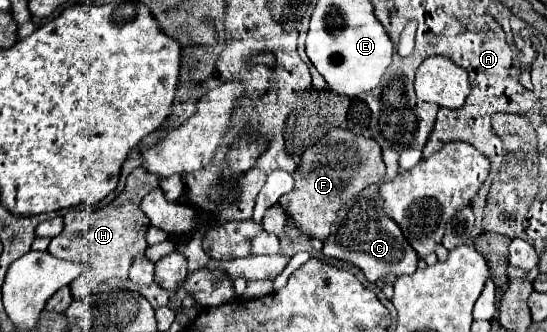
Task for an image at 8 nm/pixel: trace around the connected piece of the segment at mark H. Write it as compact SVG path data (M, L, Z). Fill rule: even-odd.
M135 168L127 176L125 190L105 208L71 208L71 212L65 214L63 234L53 238L47 250L57 258L75 260L85 266L85 272L71 284L71 294L75 300L89 304L89 296L93 296L95 290L108 290L108 284L113 286L113 282L127 278L131 262L147 248L145 232L149 220L141 212L141 200L157 186L157 174L151 174L145 168Z

